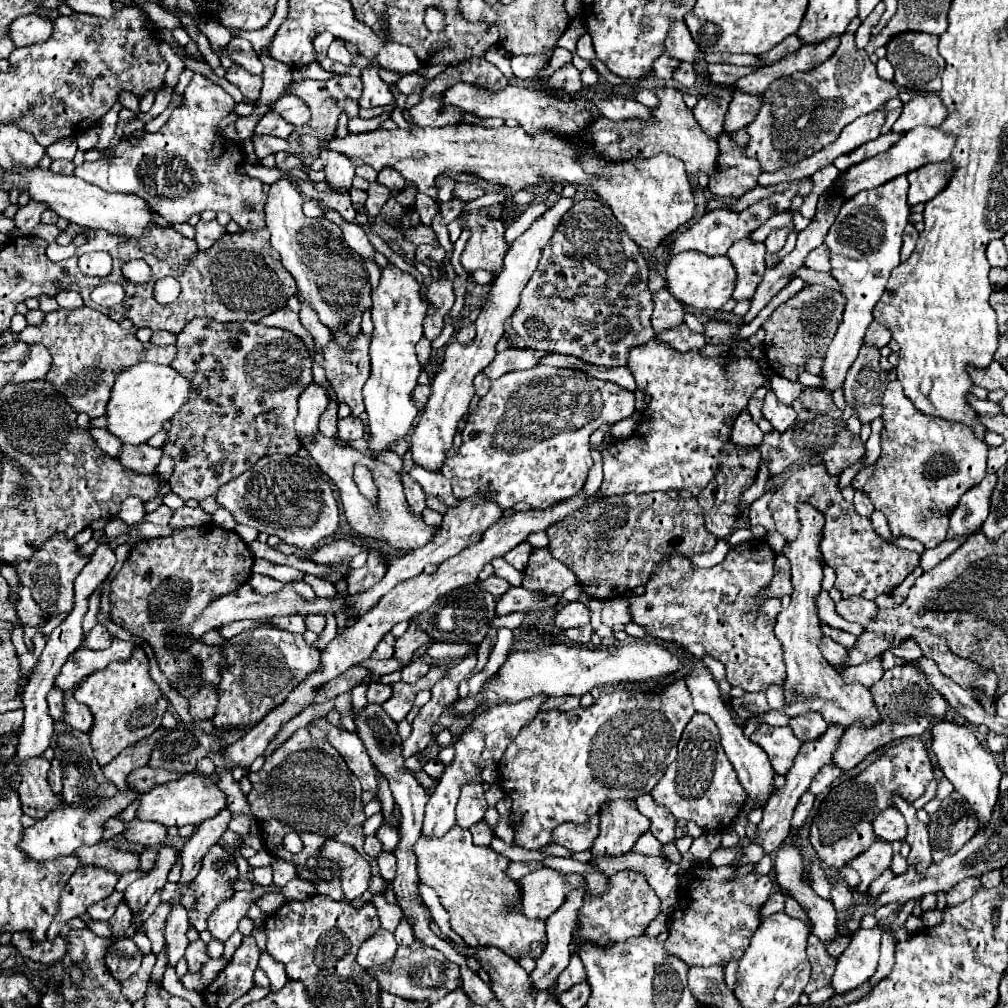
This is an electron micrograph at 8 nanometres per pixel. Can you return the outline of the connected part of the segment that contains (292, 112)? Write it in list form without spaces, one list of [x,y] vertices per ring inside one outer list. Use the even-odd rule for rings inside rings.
[[[280,95],[278,101],[274,103],[274,111],[278,115],[284,117],[284,121],[288,121],[294,127],[300,127],[304,123],[308,123],[310,119],[310,111],[308,107],[304,107],[304,103],[300,103],[296,97],[292,95]]]

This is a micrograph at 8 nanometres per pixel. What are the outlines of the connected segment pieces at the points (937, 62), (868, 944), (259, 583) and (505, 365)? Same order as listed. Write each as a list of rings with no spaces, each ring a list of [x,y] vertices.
[[[912,31],[894,37],[886,45],[886,49],[888,49],[886,59],[894,67],[894,81],[896,81],[898,87],[914,89],[914,91],[926,91],[926,93],[940,91],[940,75],[942,75],[944,59],[938,53],[938,47],[936,45],[938,45],[938,37],[936,35],[912,33]]]
[[[860,929],[852,935],[850,947],[836,959],[836,971],[830,985],[836,993],[852,991],[868,981],[878,967],[882,929]]]
[[[252,573],[250,579],[248,579],[248,583],[252,585],[254,591],[258,591],[258,593],[262,593],[262,595],[276,593],[276,591],[282,587],[280,581],[274,581],[274,579],[270,579],[270,577],[266,577],[266,575],[258,575],[258,573]]]
[[[506,349],[496,355],[496,359],[482,371],[490,381],[510,373],[510,371],[520,371],[520,369],[530,369],[534,367],[540,359],[544,357],[542,351],[532,351],[532,349]]]

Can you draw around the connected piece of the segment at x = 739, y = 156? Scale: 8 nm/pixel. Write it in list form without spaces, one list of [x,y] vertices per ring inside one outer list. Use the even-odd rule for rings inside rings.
[[[746,129],[736,135],[720,135],[718,139],[718,159],[716,171],[710,177],[708,189],[716,197],[742,197],[746,191],[756,187],[760,175],[760,163],[756,159],[744,157],[744,147],[748,143]]]

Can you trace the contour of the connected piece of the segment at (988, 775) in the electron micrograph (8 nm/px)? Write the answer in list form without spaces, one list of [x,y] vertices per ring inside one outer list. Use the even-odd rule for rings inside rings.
[[[938,721],[932,725],[930,733],[932,733],[932,753],[936,755],[938,767],[954,785],[954,789],[960,791],[964,799],[968,799],[968,803],[972,805],[972,809],[980,819],[980,825],[988,823],[992,815],[992,807],[998,799],[998,783],[1002,777],[1002,771],[998,769],[992,753],[986,747],[982,747],[978,735],[970,727],[958,723]]]

